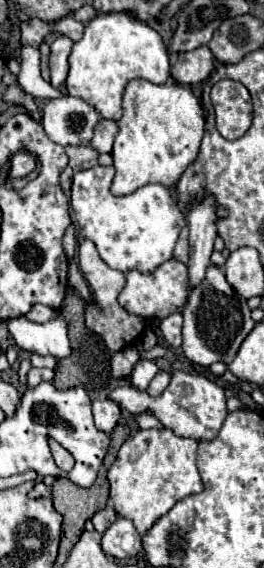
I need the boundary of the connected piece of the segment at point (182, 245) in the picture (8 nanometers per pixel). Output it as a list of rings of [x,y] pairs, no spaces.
[[[187,227],[181,229],[181,235],[179,235],[179,241],[177,241],[177,247],[175,247],[173,255],[177,259],[181,259],[183,263],[189,261],[189,229]]]

